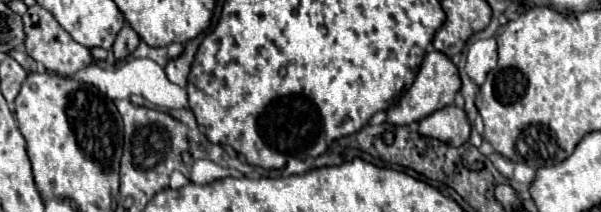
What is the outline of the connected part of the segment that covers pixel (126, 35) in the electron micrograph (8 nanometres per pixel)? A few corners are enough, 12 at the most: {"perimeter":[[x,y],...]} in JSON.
{"perimeter":[[126,24],[112,46],[116,60],[138,48],[140,36]]}

